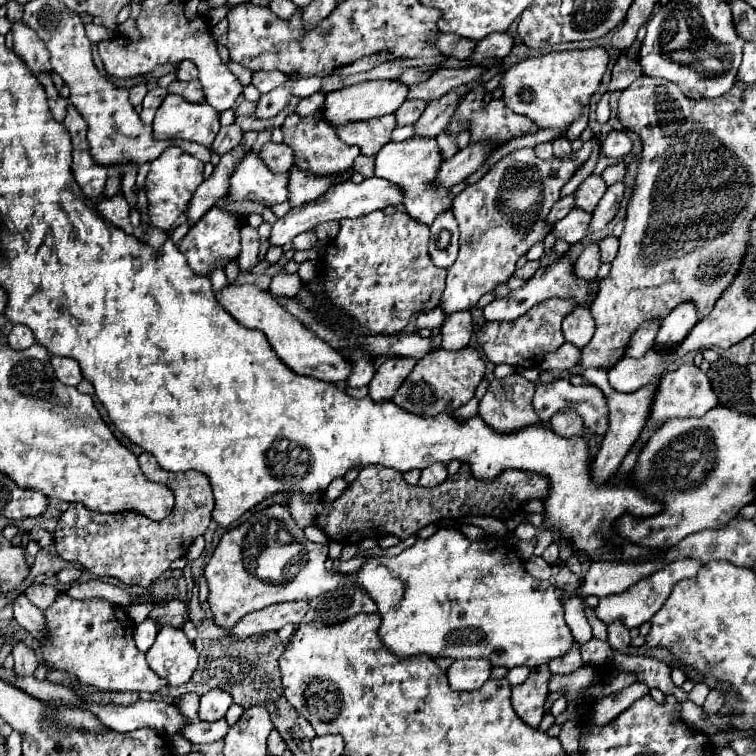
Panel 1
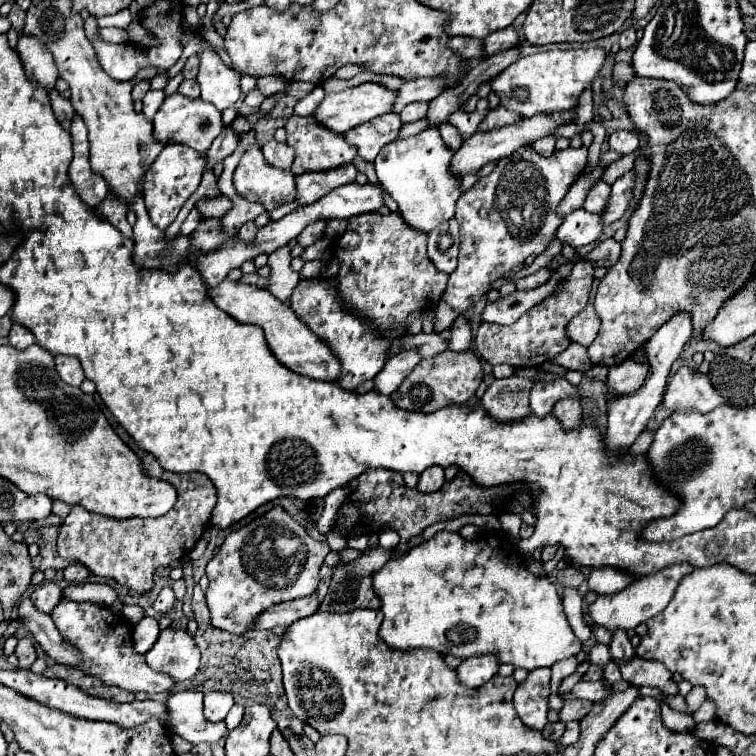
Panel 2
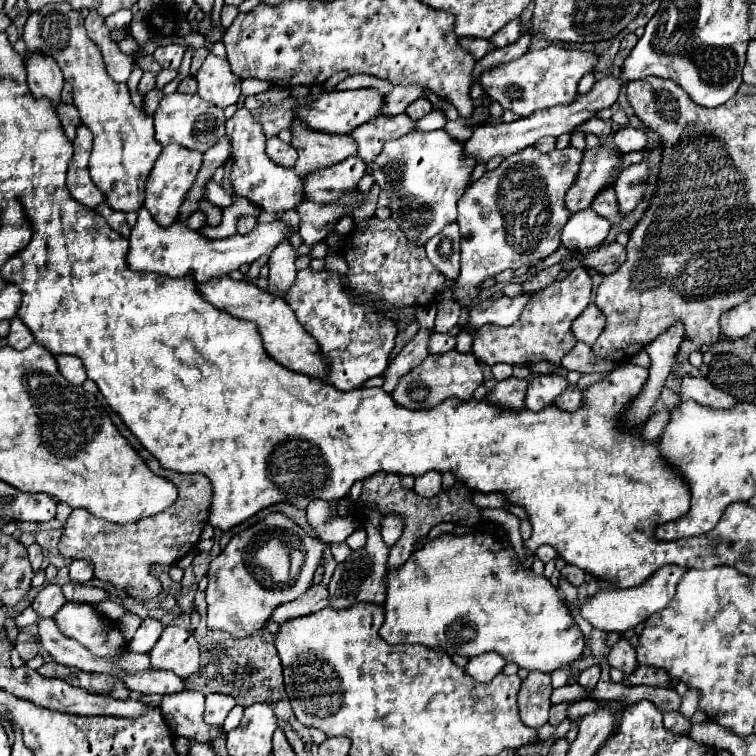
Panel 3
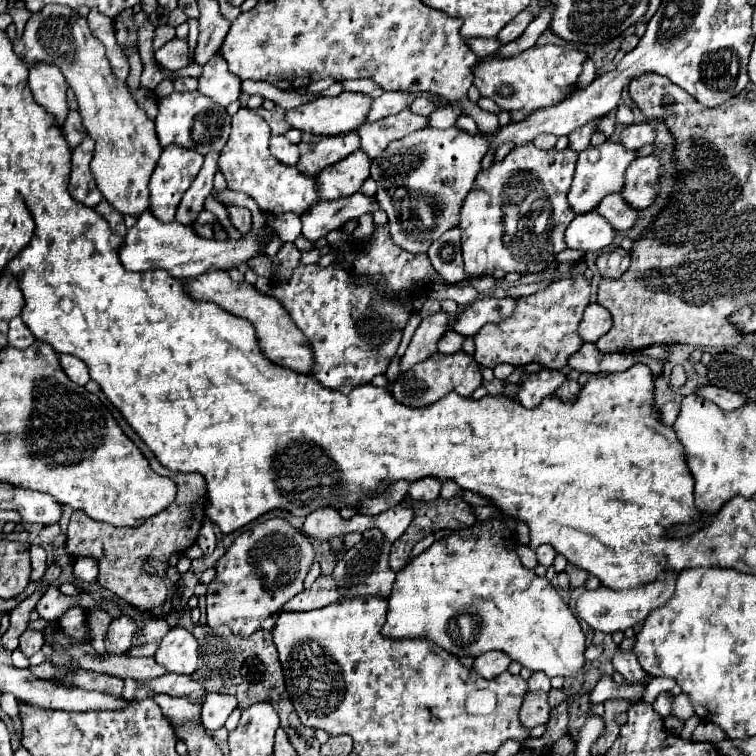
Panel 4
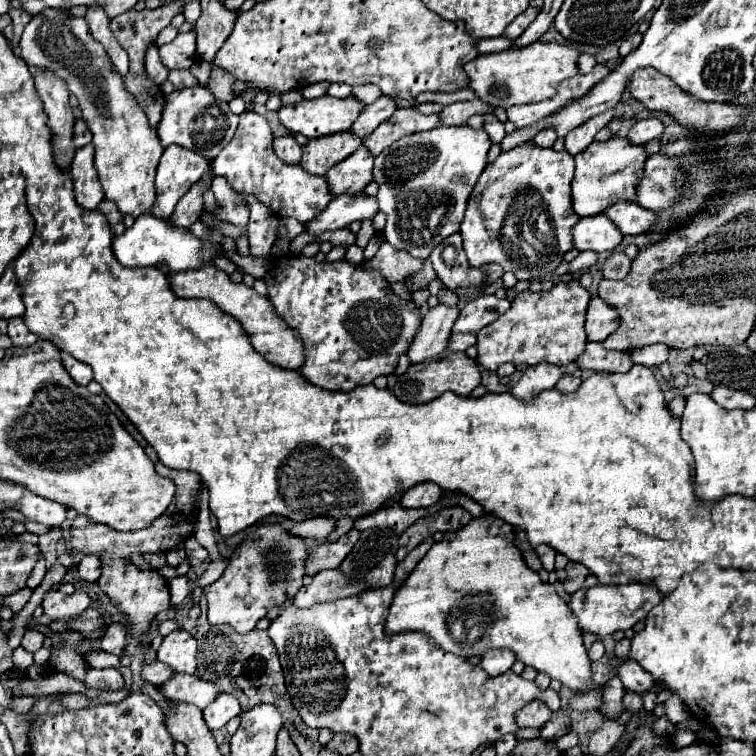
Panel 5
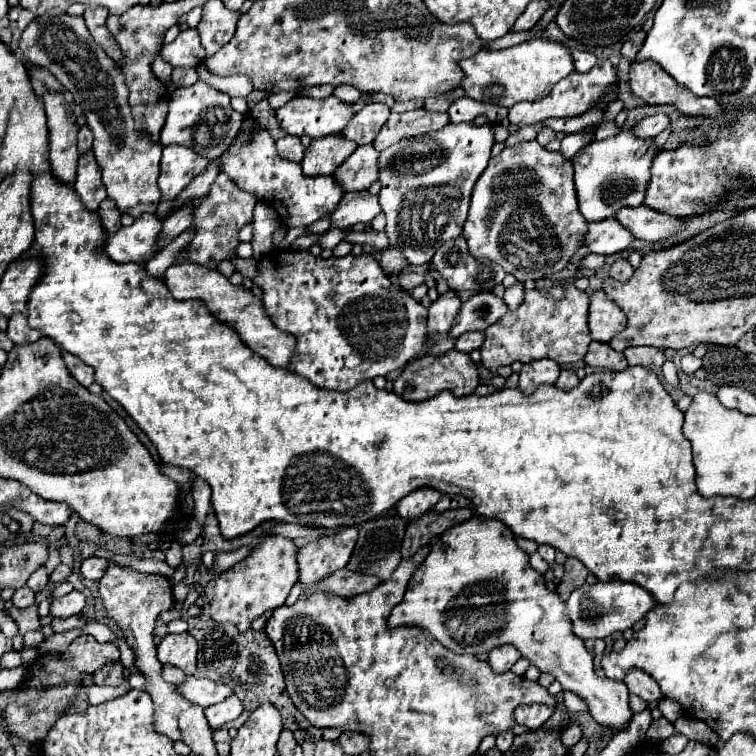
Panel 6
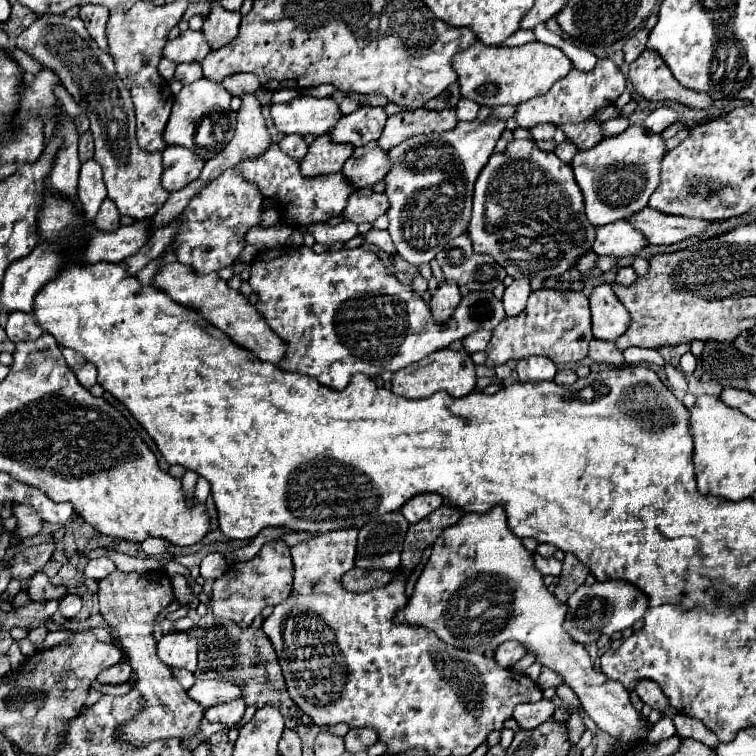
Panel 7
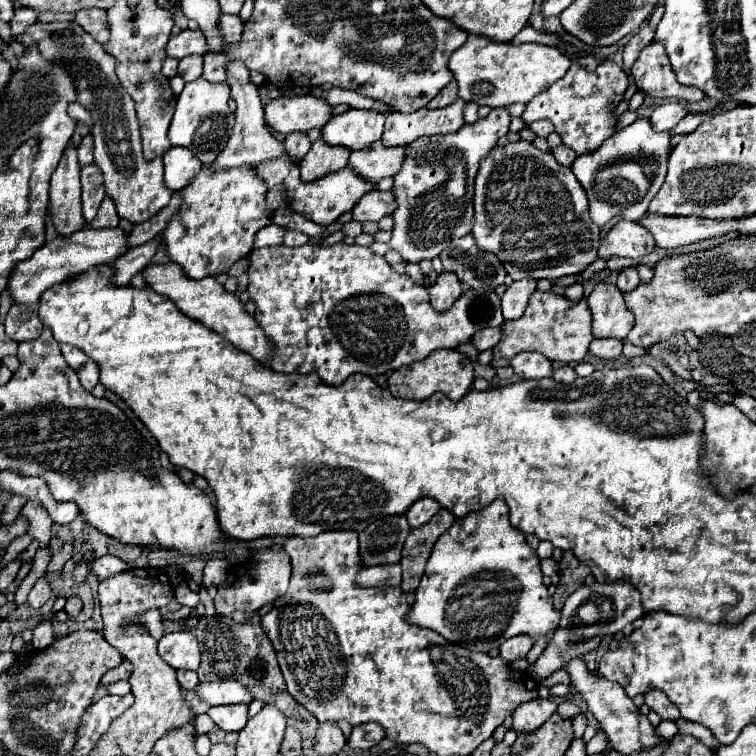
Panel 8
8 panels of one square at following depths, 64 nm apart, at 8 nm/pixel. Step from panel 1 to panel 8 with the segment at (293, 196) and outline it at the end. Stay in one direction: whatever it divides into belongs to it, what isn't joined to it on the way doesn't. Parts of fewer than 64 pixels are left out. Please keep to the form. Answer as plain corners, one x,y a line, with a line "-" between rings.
374,142
368,148
354,150
350,154
348,166
362,174
368,182
378,182
386,176
394,176
402,166
402,148
384,148
382,142

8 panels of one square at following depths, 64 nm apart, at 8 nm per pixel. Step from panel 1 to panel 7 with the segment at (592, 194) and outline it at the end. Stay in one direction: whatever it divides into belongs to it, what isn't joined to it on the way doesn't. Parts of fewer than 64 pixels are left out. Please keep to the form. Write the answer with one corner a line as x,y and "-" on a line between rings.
646,206
634,214
634,218
626,218
636,230
640,230
650,244
672,244
684,240
692,234
706,230
708,222
700,218
684,218
684,216
666,216
658,210

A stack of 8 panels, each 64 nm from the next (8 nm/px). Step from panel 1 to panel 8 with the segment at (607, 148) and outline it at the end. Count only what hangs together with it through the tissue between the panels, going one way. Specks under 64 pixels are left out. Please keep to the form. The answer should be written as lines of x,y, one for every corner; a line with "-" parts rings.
664,104
652,112
650,124
654,126
654,130
666,132
666,130
674,128
684,118
684,114
686,114
686,110
682,104

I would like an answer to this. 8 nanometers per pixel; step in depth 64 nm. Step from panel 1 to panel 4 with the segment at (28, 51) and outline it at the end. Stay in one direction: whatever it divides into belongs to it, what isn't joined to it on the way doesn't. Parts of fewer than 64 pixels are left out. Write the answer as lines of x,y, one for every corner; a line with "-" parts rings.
34,62
30,68
28,84
34,100
56,116
56,124
62,126
68,114
66,106
66,80
58,66
46,62

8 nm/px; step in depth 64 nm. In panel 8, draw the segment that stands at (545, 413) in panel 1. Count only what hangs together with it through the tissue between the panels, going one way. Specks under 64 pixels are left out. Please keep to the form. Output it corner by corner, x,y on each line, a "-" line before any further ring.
522,352
510,362
510,366
520,378
526,378
526,380
528,378
540,380
540,378
552,376
552,362
538,352

